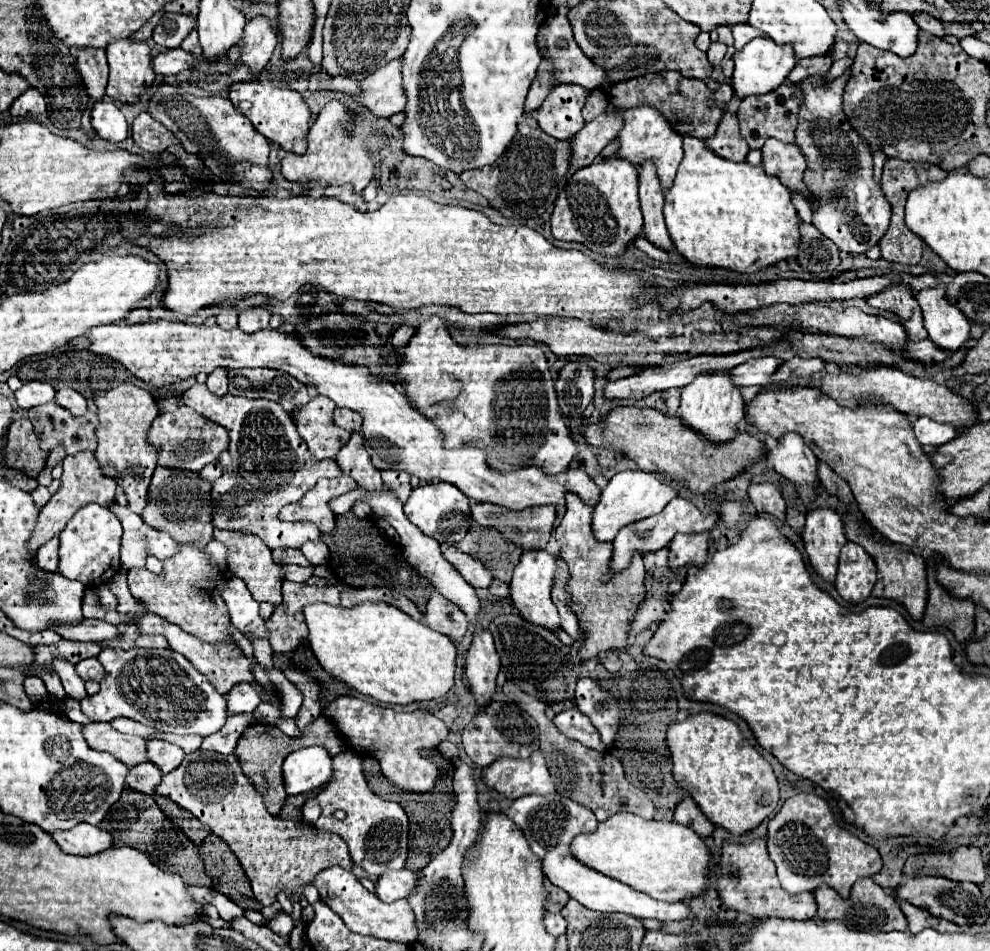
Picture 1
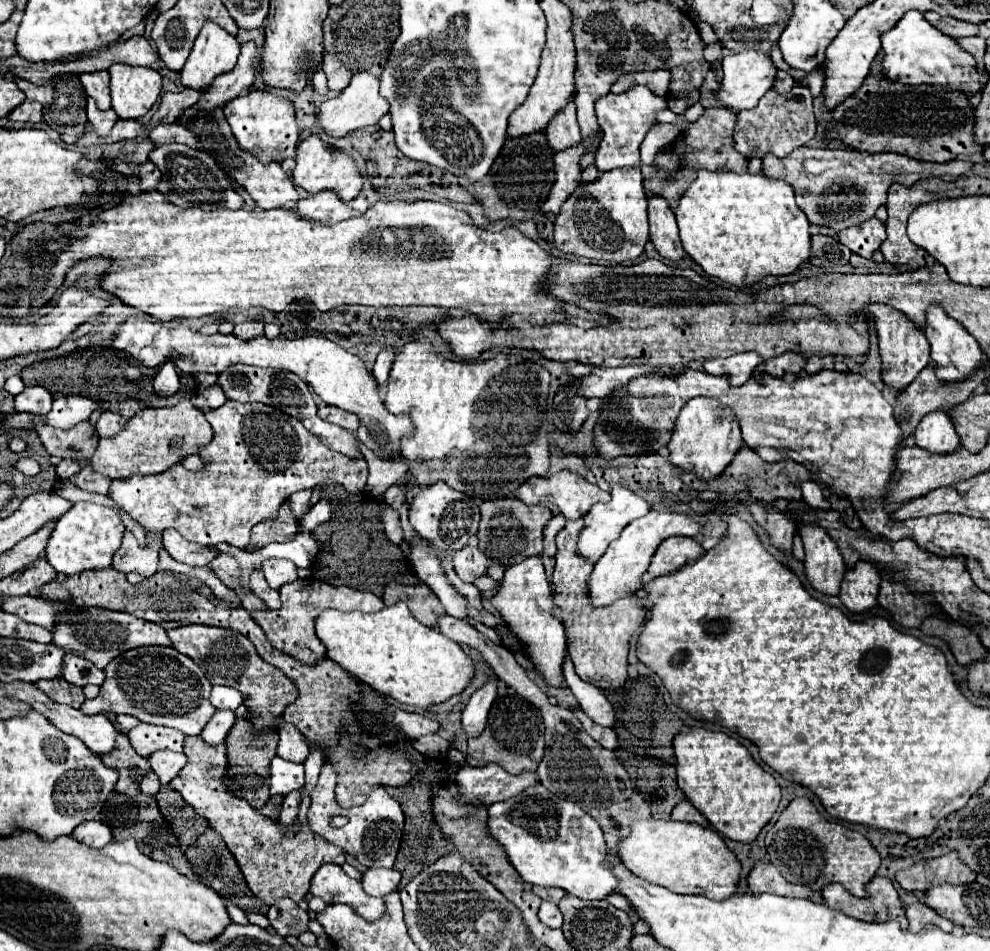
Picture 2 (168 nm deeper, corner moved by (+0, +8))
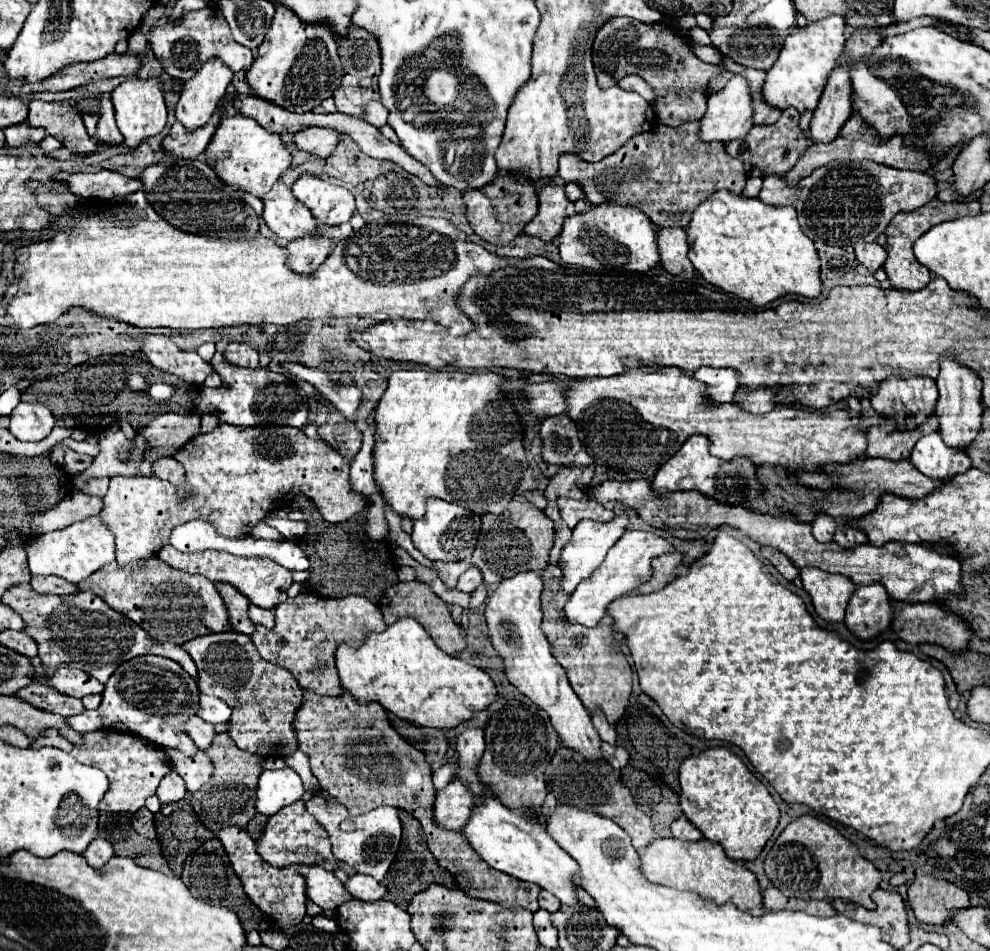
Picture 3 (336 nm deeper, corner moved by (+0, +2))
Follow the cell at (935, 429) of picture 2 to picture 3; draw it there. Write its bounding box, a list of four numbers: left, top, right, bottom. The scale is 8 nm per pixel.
[911,432,971,480]

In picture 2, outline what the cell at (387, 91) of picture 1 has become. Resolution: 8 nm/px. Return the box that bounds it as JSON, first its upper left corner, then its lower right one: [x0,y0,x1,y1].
[317,72,389,138]

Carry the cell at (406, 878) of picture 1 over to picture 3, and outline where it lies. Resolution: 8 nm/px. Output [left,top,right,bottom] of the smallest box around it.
[345,874,385,900]

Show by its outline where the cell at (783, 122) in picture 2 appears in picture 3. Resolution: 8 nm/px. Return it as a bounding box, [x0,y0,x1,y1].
[727,108,809,176]

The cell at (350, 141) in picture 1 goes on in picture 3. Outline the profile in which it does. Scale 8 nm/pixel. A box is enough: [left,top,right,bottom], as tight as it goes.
[293,172,355,226]

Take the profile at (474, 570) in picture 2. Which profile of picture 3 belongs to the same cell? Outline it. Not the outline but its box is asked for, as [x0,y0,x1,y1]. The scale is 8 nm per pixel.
[457,566,483,592]

